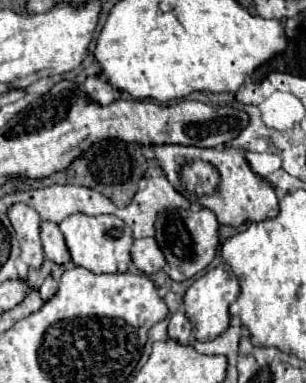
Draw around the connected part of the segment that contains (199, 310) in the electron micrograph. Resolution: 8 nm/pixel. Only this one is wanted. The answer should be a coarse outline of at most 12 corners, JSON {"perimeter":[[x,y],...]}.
{"perimeter":[[215,267],[185,291],[197,341],[229,327],[239,281]]}

